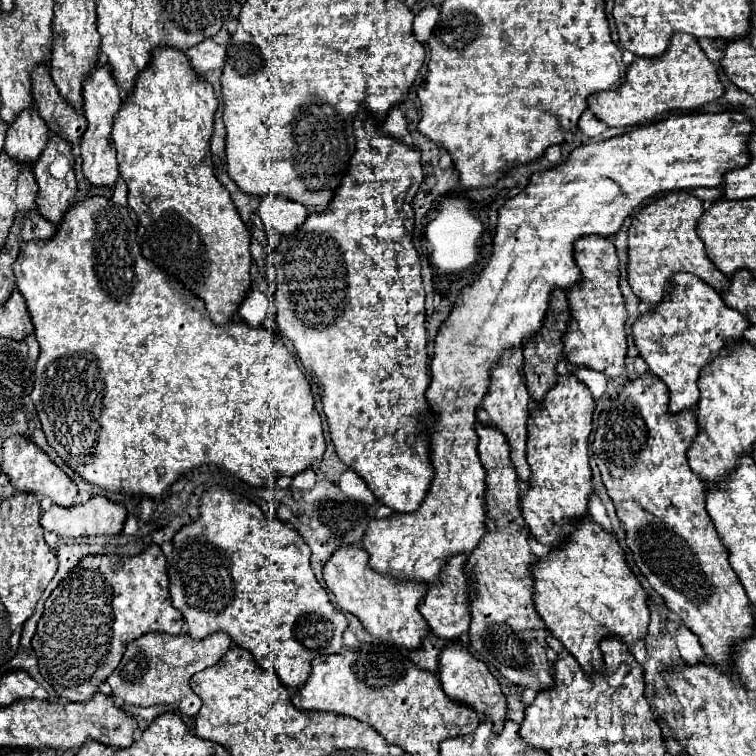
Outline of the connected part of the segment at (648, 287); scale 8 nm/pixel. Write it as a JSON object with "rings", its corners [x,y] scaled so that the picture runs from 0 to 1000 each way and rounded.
{"rings":[[[888,254],[851,272],[832,299],[832,344],[829,370],[845,397],[869,405],[880,389],[882,370],[896,360],[914,360],[951,389],[964,381],[964,368],[935,341],[930,320],[922,315],[919,299],[930,283],[930,267],[917,254]]]}

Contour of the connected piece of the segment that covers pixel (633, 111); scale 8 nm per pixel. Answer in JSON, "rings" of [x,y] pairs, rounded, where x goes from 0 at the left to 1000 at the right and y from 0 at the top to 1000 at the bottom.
{"rings":[[[896,45],[896,48],[888,48],[885,61],[874,74],[864,74],[864,77],[843,74],[829,90],[827,108],[819,116],[803,119],[803,122],[784,122],[776,135],[779,135],[779,146],[803,167],[843,167],[851,159],[861,159],[880,146],[919,146],[954,127],[956,127],[956,114],[951,108],[948,90],[935,79],[933,69],[927,66],[927,61],[922,58],[917,48]]]}

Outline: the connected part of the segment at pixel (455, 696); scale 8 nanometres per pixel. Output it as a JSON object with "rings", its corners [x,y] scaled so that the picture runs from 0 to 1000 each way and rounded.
{"rings":[[[607,847],[594,849],[583,865],[581,865],[581,899],[589,913],[589,918],[597,926],[612,929],[626,934],[634,944],[642,944],[647,952],[652,952],[655,968],[660,968],[671,952],[671,923],[660,907],[660,902],[652,897],[642,876],[631,873],[615,854],[610,854]]]}

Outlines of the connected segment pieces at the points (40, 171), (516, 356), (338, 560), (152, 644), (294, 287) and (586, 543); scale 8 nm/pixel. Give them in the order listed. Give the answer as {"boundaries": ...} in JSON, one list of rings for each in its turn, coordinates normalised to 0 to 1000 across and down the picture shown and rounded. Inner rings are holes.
{"boundaries":[[[[67,180],[60,201],[49,209],[46,220],[44,220],[44,230],[49,238],[49,259],[46,259],[46,270],[54,286],[60,286],[62,291],[67,291],[70,296],[78,296],[78,291],[83,288],[83,280],[97,270],[99,265],[99,254],[102,254],[102,238],[97,225],[98,205],[95,201],[94,188],[83,185],[81,180]]],[[[676,460],[676,466],[665,466],[663,479],[649,487],[649,508],[642,524],[642,532],[636,529],[631,540],[631,556],[636,561],[652,561],[660,566],[673,587],[676,608],[684,622],[684,630],[697,638],[702,630],[702,619],[694,606],[694,585],[697,585],[697,550],[700,550],[700,519],[694,511],[694,495],[692,495],[692,463]]],[[[459,720],[459,725],[446,725],[446,730],[440,730],[438,741],[433,741],[427,751],[427,765],[433,778],[440,783],[446,802],[472,815],[488,839],[541,860],[549,860],[567,839],[567,828],[554,812],[552,802],[554,794],[565,786],[565,775],[528,772],[525,767],[517,767],[517,762],[501,762],[501,757],[488,749],[485,728],[478,720]]],[[[200,836],[168,852],[160,878],[142,897],[149,921],[163,923],[168,931],[202,934],[218,931],[237,944],[258,947],[266,937],[266,923],[253,913],[253,894],[282,881],[303,860],[306,844],[298,836],[282,836],[269,847],[253,847],[250,839],[216,839]]],[[[475,143],[475,153],[470,156],[470,183],[472,183],[472,198],[464,209],[464,217],[459,222],[459,233],[454,235],[454,243],[448,243],[448,254],[443,254],[443,265],[427,278],[427,280],[411,280],[406,291],[401,294],[401,302],[396,307],[385,307],[385,312],[374,312],[364,331],[356,336],[358,349],[364,352],[364,373],[366,373],[366,389],[364,389],[364,405],[366,405],[366,431],[374,444],[380,444],[393,471],[403,487],[406,495],[414,495],[422,503],[425,511],[425,534],[427,545],[433,550],[438,582],[443,587],[446,603],[456,611],[456,616],[467,619],[491,646],[499,661],[504,661],[509,669],[515,669],[522,677],[546,677],[557,669],[570,635],[573,635],[573,619],[567,611],[567,577],[562,574],[565,563],[573,561],[573,550],[565,542],[562,516],[567,513],[567,497],[565,497],[565,437],[562,437],[562,384],[557,373],[557,347],[552,339],[552,331],[546,325],[546,259],[552,257],[557,241],[560,241],[560,225],[557,225],[557,198],[549,193],[538,193],[530,185],[515,183],[499,159],[491,159],[480,143]]],[[[782,683],[755,704],[745,725],[729,725],[726,735],[710,738],[702,759],[710,812],[774,889],[784,892],[798,884],[792,847],[819,841],[819,847],[832,852],[856,841],[858,788],[832,754],[816,712],[784,690]]]]}

